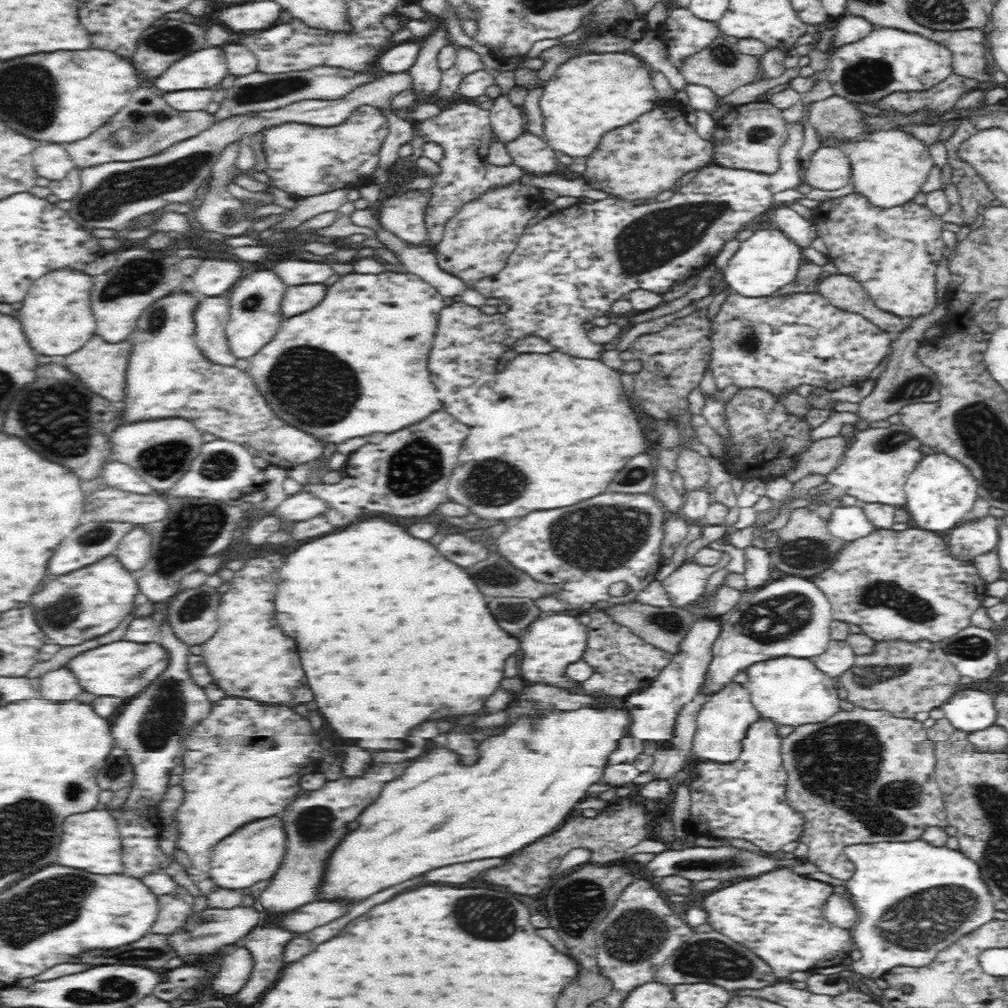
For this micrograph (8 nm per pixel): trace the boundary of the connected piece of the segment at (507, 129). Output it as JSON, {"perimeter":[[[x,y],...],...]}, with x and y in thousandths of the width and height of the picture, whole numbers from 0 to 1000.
{"perimeter":[[[496,93],[489,98],[485,110],[487,111],[487,127],[498,141],[506,141],[520,131],[522,114],[508,103],[503,94]]]}

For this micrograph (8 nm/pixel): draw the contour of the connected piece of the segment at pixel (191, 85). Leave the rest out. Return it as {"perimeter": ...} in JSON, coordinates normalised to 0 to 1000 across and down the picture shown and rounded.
{"perimeter":[[[204,48],[183,56],[169,65],[159,77],[153,78],[152,87],[170,92],[184,89],[207,88],[218,83],[226,73],[224,58],[218,48]]]}

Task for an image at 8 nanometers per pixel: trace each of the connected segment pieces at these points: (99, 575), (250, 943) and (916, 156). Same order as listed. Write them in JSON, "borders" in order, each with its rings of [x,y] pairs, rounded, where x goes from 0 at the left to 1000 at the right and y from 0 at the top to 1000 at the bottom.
{"borders":[[[[111,550],[84,562],[75,569],[53,571],[28,597],[40,605],[38,618],[50,637],[60,641],[77,641],[117,623],[131,607],[133,591],[137,588],[133,568],[119,562],[119,557]]],[[[268,911],[264,919],[254,919],[246,929],[235,938],[248,943],[252,950],[252,962],[244,978],[234,986],[234,992],[240,996],[252,996],[260,984],[264,984],[282,960],[282,942],[284,937],[292,931],[292,925],[280,923],[274,919],[274,911]]],[[[890,127],[878,130],[875,128],[869,129],[857,139],[844,141],[844,143],[835,143],[833,147],[843,158],[843,177],[844,181],[847,182],[847,190],[845,192],[857,195],[867,207],[885,208],[905,200],[905,196],[913,190],[913,187],[919,181],[925,165],[928,164],[923,150],[921,150],[921,144],[918,144],[916,140],[905,134],[905,132],[899,132],[899,130],[894,130]]]]}

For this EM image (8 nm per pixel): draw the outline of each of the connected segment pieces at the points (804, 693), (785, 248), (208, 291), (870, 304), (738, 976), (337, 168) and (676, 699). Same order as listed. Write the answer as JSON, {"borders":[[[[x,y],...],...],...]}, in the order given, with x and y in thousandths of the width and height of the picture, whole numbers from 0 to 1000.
{"borders":[[[[774,652],[753,657],[740,665],[742,675],[736,679],[742,684],[746,699],[756,711],[769,719],[796,720],[819,716],[834,705],[833,692],[827,675],[812,665],[805,654]]],[[[750,227],[737,238],[717,268],[718,279],[728,291],[742,296],[766,295],[771,288],[784,282],[793,272],[796,247],[774,227]]],[[[201,257],[200,261],[195,265],[194,270],[190,273],[194,288],[206,295],[220,294],[226,292],[233,280],[236,280],[240,274],[240,266],[234,259],[226,257]]],[[[833,271],[818,272],[810,283],[811,290],[813,290],[825,304],[853,312],[886,332],[897,326],[898,317],[869,305],[861,289],[845,275]]],[[[712,924],[689,925],[684,934],[677,937],[679,938],[682,939],[679,943],[665,947],[652,959],[649,973],[667,978],[702,974],[720,982],[754,982],[772,974],[772,970],[766,966],[766,960],[758,952],[750,950],[742,940],[726,935]]],[[[369,104],[355,106],[336,124],[320,126],[297,121],[272,124],[262,130],[259,141],[265,161],[261,177],[294,194],[321,192],[339,185],[359,185],[375,167],[375,152],[385,132],[383,115]]],[[[713,613],[690,615],[681,633],[675,638],[674,648],[671,648],[665,659],[644,677],[644,682],[618,692],[617,698],[626,708],[624,728],[637,735],[651,736],[652,744],[666,743],[666,734],[670,731],[671,711],[678,700],[692,689],[692,684],[698,676],[698,667],[702,665],[702,659],[706,655],[706,639],[715,624]]]]}

